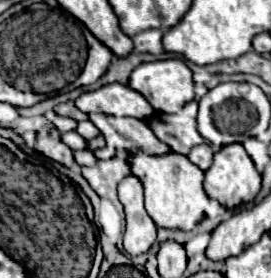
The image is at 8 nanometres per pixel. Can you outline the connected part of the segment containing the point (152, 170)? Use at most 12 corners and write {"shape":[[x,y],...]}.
{"shape":[[133,153],[157,227],[191,231],[209,197],[185,155]]}

